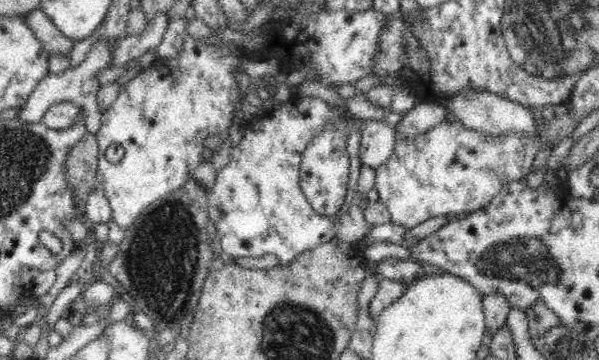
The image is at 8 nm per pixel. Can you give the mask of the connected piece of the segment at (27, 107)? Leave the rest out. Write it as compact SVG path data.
M103 37L95 41L95 45L91 47L87 59L81 63L70 67L60 74L47 74L38 85L33 88L31 95L27 101L20 107L18 119L25 122L41 122L43 114L47 111L49 106L59 102L71 102L77 104L79 109L83 111L83 122L88 133L96 134L101 127L102 113L97 106L97 91L101 87L101 83L97 80L97 72L99 69L109 68L111 52L116 44L116 41L104 39Z

